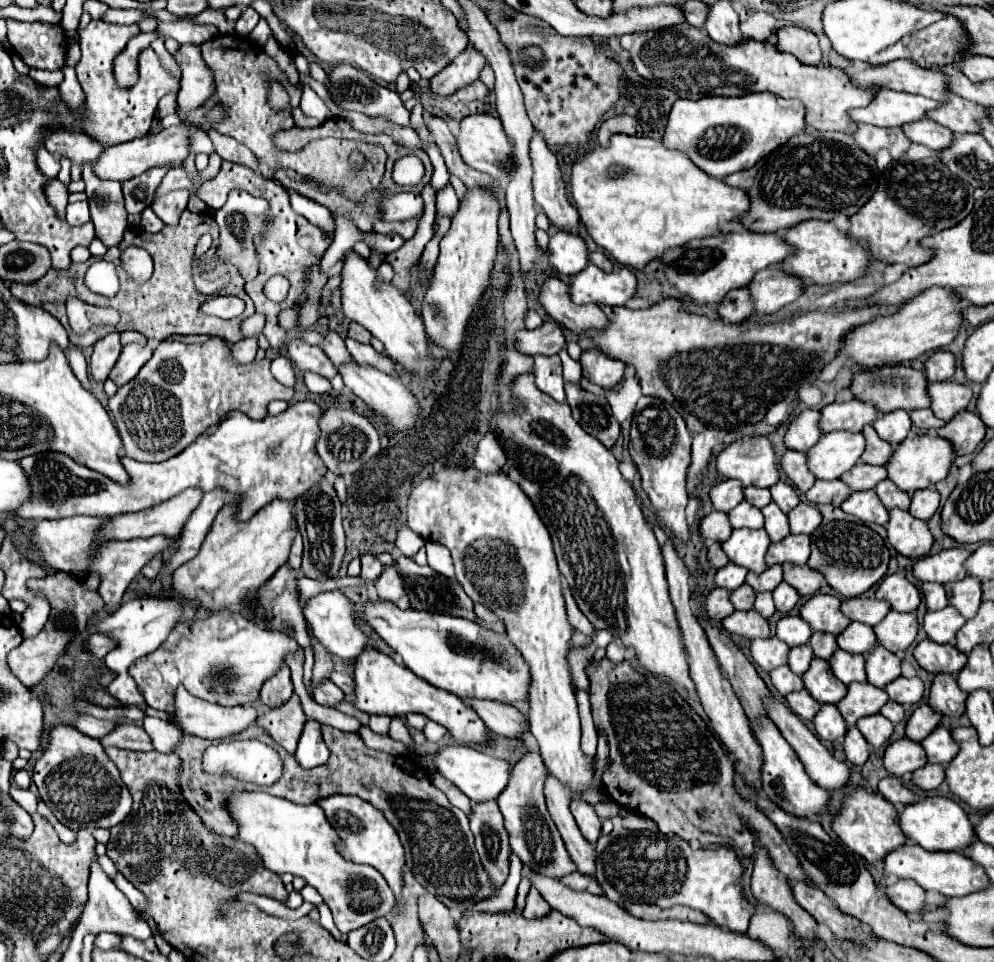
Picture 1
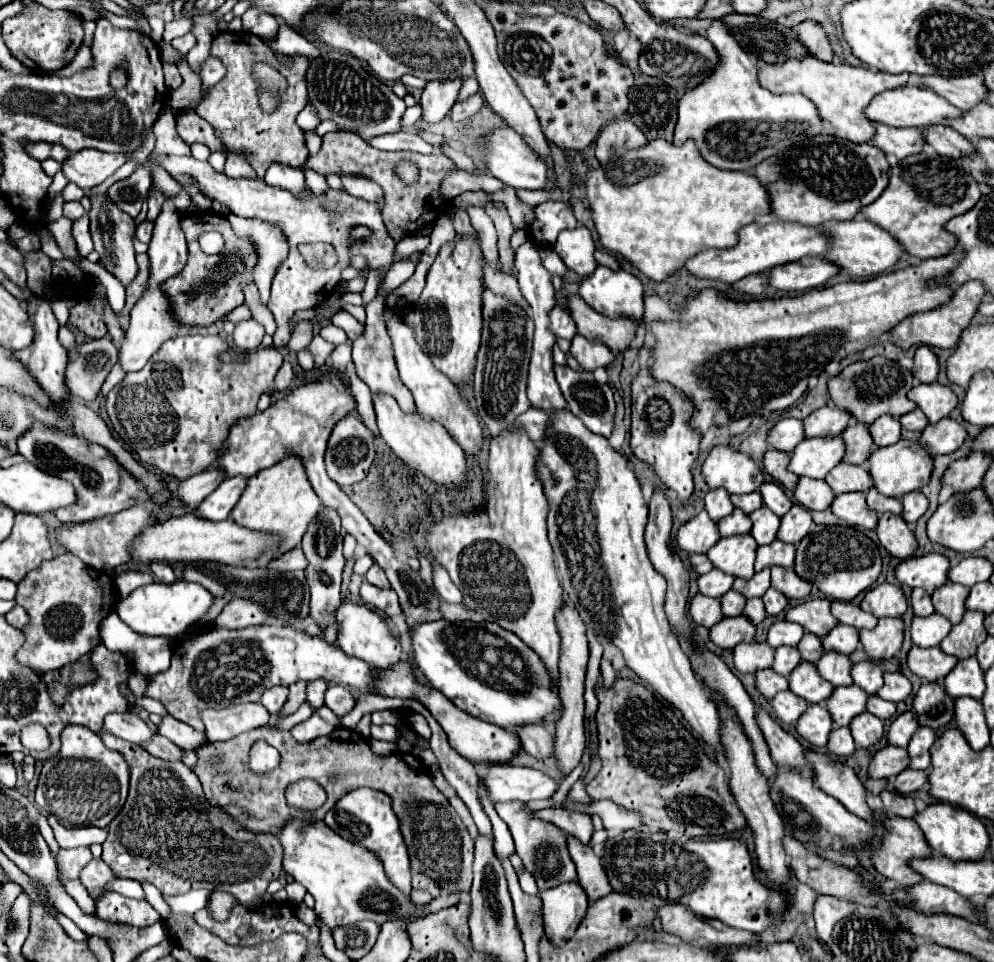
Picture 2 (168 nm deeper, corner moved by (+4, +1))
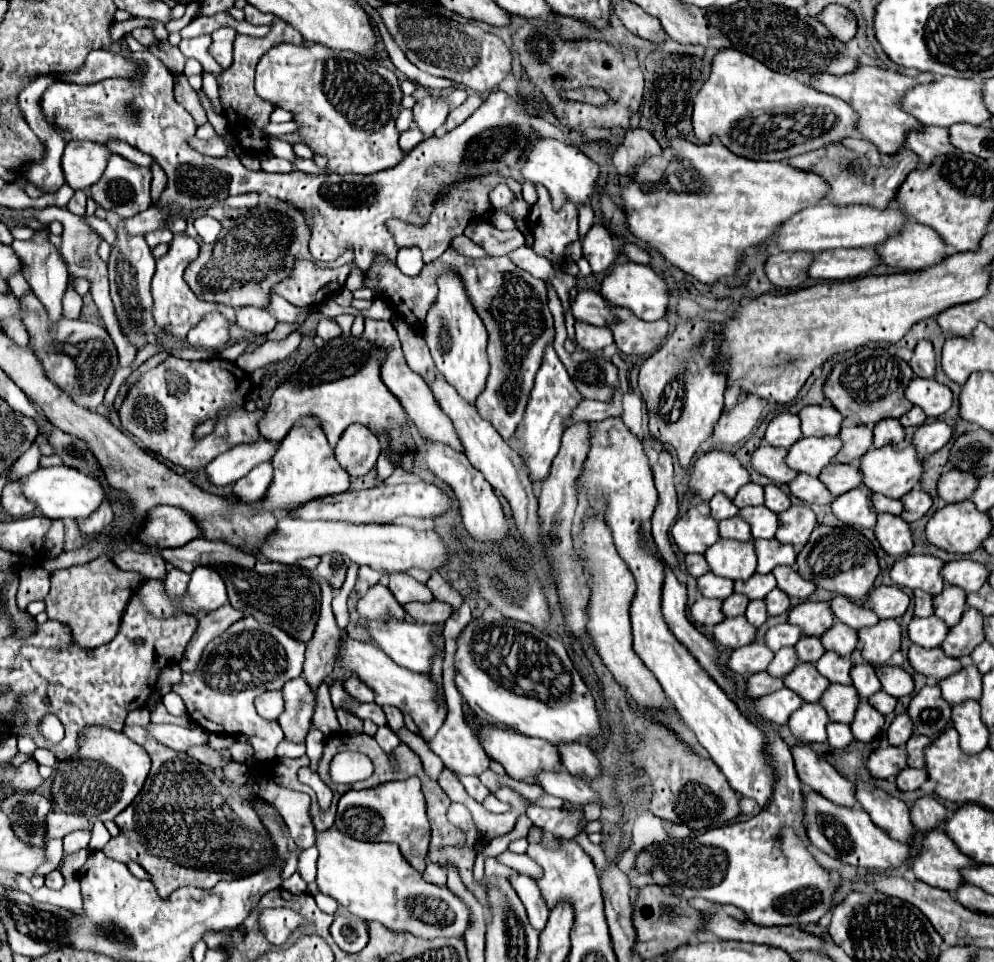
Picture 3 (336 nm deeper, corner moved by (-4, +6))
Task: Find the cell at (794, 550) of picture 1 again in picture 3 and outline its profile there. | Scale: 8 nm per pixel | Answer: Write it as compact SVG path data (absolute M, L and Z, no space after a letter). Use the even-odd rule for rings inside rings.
M776 538L772 540L752 540L756 556L758 556L758 568L756 572L768 574L776 566L792 566L796 562L794 548L790 544L782 544Z

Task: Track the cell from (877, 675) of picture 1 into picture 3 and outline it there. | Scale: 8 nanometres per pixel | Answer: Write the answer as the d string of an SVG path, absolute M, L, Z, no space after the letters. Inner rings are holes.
M868 662L854 666L854 668L850 670L850 678L852 678L852 684L854 684L854 688L856 688L856 692L858 692L858 696L860 696L862 700L866 700L868 696L876 694L876 692L882 688L882 686L880 686L880 680L878 680L878 676L876 676L874 666L870 666Z

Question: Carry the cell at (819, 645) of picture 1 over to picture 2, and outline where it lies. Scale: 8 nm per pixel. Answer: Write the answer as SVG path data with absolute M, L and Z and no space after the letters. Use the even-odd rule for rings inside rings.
M806 633L806 635L800 639L798 651L800 651L802 659L804 659L804 661L810 661L810 663L816 663L816 661L824 655L824 647L822 647L822 643L820 643L820 637L810 635L810 633Z

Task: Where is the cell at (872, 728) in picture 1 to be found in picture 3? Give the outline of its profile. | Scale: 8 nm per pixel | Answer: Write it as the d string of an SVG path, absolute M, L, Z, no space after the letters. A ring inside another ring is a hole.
M866 700L860 702L860 706L856 708L856 716L850 724L852 736L860 742L872 742L874 736L882 730L884 726L884 716L880 712L876 712Z

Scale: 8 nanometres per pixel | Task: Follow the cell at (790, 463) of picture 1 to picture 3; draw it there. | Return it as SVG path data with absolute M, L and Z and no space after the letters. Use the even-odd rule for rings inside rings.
M762 444L752 454L752 468L760 476L766 476L776 484L788 484L790 480L796 478L798 472L794 472L792 468L786 466L786 462L784 462L786 454L788 454L788 450L784 450L784 448L774 448L774 446Z

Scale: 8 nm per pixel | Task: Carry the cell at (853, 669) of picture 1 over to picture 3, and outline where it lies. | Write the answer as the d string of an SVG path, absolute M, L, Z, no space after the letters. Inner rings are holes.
M826 652L818 662L816 662L816 670L828 678L832 684L850 684L850 668L852 662L850 658L842 658L838 654Z

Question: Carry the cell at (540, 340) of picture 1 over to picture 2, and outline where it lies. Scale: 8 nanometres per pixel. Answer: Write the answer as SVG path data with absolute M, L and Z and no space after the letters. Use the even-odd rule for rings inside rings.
M556 305L550 311L550 331L554 333L554 337L562 337L568 341L576 335L576 325L574 325L570 313L560 305Z

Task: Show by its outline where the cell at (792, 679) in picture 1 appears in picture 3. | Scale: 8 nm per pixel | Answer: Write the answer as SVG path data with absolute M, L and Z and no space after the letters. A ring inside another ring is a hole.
M758 672L758 674L752 674L748 680L746 680L746 696L756 700L756 698L762 698L766 694L772 694L776 690L784 688L784 682L782 678L772 678L768 676L766 672Z

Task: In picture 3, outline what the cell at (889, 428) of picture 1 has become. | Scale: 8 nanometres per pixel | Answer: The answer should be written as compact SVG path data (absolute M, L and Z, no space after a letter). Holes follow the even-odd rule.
M880 420L874 426L874 448L886 446L886 444L898 444L904 440L904 428L898 420Z

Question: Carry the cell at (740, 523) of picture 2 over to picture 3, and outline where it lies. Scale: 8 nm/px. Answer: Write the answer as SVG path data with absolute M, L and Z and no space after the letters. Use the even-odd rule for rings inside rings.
M740 516L722 520L720 522L720 536L728 538L728 540L738 540L738 542L748 542L752 538L750 526Z

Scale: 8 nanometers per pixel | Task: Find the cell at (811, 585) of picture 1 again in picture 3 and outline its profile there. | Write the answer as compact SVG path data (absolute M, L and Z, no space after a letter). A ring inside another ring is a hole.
M778 566L774 572L772 572L778 580L778 588L782 592L786 592L790 598L798 598L798 600L806 600L814 590L816 586L808 580L804 580L794 566Z

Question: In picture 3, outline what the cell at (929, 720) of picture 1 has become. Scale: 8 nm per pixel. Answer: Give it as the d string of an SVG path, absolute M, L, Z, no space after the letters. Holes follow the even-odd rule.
M900 714L888 728L888 744L890 746L904 746L912 736L912 720L908 714Z

